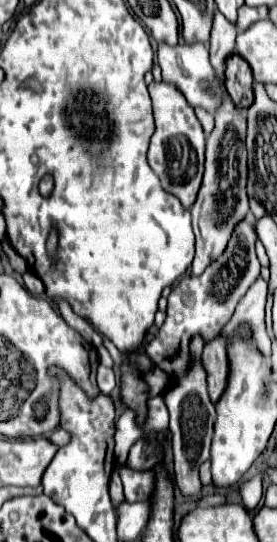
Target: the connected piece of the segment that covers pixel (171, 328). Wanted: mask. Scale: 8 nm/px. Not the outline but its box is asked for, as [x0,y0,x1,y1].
[145,221,259,497]

